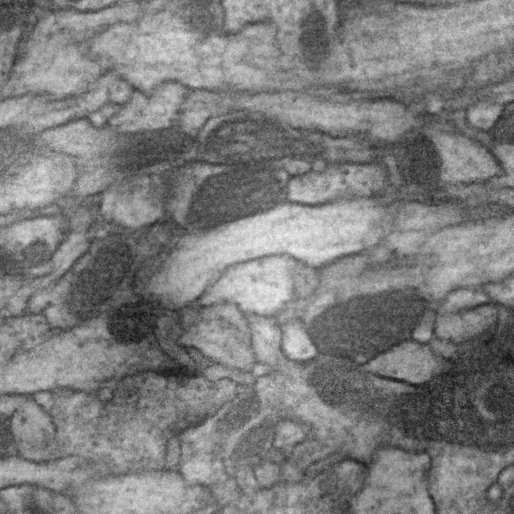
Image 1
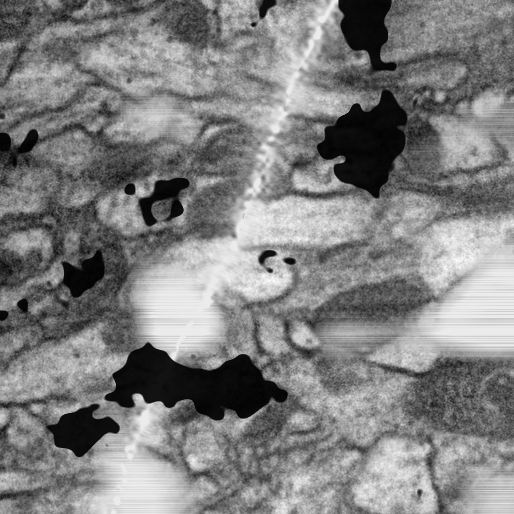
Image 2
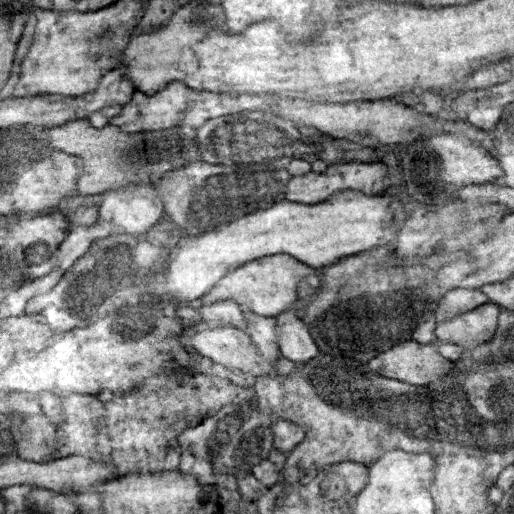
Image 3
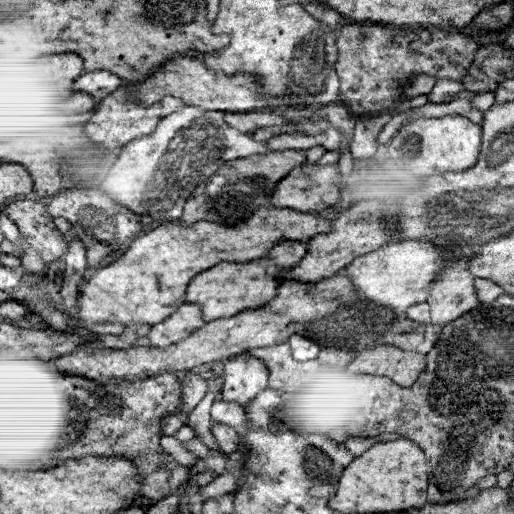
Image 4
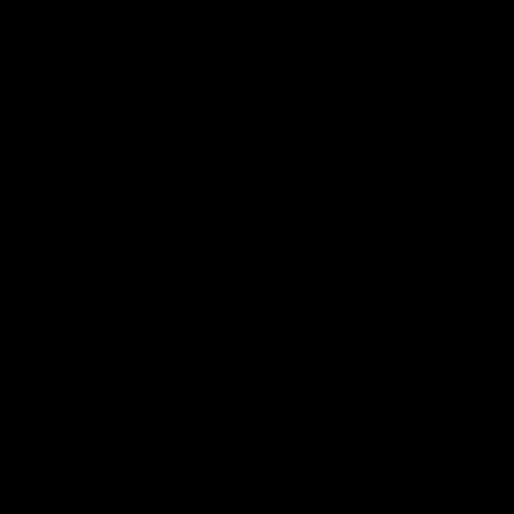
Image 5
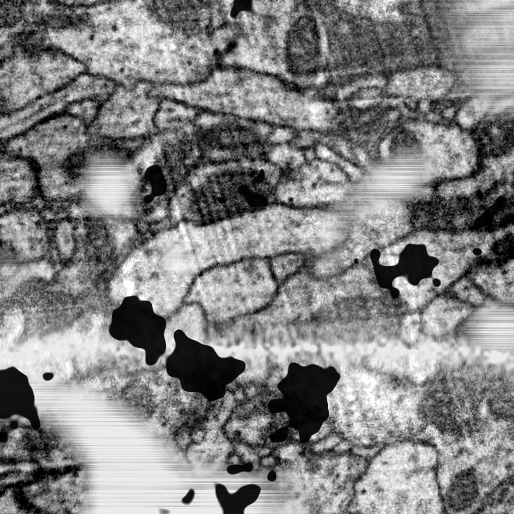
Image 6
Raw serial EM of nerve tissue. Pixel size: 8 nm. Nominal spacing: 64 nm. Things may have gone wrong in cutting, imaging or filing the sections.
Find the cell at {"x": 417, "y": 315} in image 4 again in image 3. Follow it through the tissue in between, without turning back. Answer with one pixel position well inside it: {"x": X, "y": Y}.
{"x": 426, "y": 334}

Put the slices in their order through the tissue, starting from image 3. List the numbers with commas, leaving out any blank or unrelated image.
3, 1, 2, 6, 4

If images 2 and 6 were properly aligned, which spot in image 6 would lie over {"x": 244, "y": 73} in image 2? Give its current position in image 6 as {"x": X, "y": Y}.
{"x": 237, "y": 63}

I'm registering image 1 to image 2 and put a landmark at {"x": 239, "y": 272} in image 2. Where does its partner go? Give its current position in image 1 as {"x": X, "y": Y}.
{"x": 238, "y": 284}

